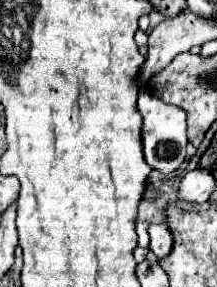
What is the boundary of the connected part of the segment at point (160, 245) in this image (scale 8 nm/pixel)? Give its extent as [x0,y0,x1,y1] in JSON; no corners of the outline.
[148,225,172,259]

